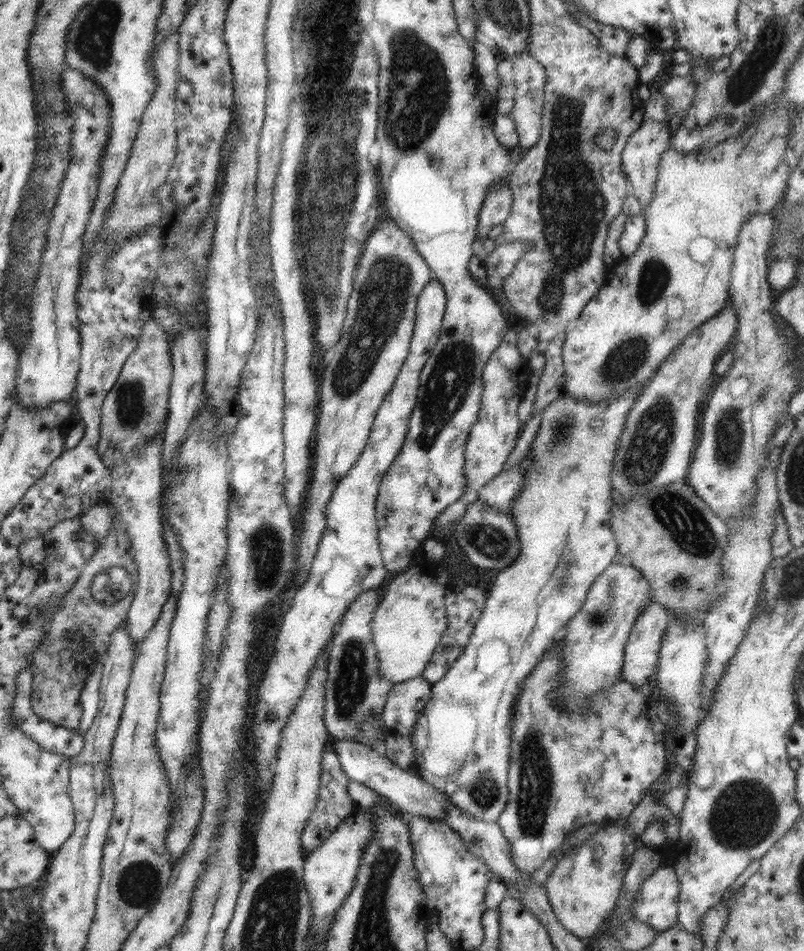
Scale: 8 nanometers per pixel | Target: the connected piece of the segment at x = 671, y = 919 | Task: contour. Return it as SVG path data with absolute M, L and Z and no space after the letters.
M663 865L657 868L640 887L632 909L632 919L648 924L662 932L678 924L677 904L679 880L674 868Z

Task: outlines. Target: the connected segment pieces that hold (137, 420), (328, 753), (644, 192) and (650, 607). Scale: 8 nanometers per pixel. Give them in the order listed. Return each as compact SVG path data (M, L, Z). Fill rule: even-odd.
M151 318L145 322L138 345L103 400L97 451L106 466L121 464L133 454L134 447L148 443L156 433L165 430L172 372L170 339L158 322Z
M327 746L322 753L318 801L302 831L301 844L304 852L312 853L316 850L342 824L342 821L346 821L356 811L354 801L348 795L348 783L350 780L343 771L339 758L331 750L331 747Z
M644 117L638 130L635 130L626 141L622 150L622 168L627 181L630 182L632 194L640 201L644 210L648 208L650 201L654 198L657 176L659 175L659 164L662 153L669 147L671 134L664 123Z
M649 600L638 616L625 646L622 680L635 686L649 684L658 665L658 651L670 616L661 604Z

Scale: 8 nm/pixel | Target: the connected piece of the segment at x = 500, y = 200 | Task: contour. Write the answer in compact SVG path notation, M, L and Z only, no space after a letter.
M506 178L488 193L479 212L479 240L486 238L489 230L508 218L513 203L512 193Z

